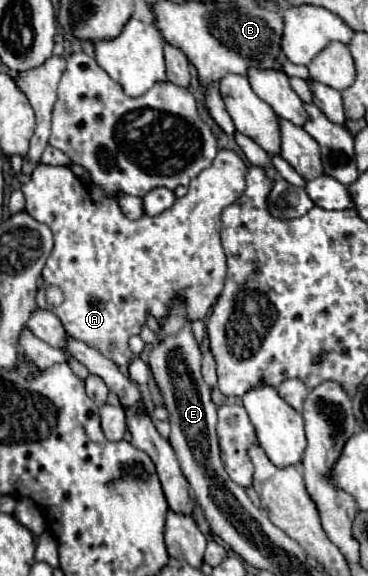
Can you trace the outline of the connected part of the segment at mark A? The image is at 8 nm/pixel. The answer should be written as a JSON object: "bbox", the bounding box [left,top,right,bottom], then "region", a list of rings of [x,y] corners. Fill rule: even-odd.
{"bbox":[21,151,245,367],"region":[[[219,151],[213,165],[199,173],[195,181],[191,181],[187,195],[177,199],[171,209],[155,217],[143,215],[141,219],[131,221],[119,207],[119,199],[123,197],[121,193],[107,195],[95,183],[89,183],[85,191],[85,181],[81,177],[75,177],[69,167],[51,167],[39,163],[31,173],[31,181],[21,185],[27,203],[25,211],[39,223],[45,223],[55,235],[55,247],[43,267],[43,287],[37,291],[37,307],[55,313],[73,339],[97,349],[119,367],[129,365],[133,355],[127,341],[131,335],[139,335],[141,327],[147,321],[147,315],[163,323],[171,311],[171,303],[181,301],[189,321],[207,317],[209,309],[223,289],[227,271],[225,251],[219,237],[221,211],[231,205],[243,193],[243,189],[245,163],[233,151]],[[49,285],[57,285],[65,293],[65,301],[59,307],[45,303],[45,289]]]}

